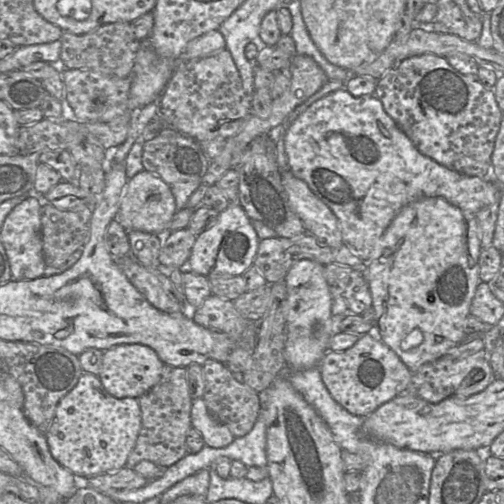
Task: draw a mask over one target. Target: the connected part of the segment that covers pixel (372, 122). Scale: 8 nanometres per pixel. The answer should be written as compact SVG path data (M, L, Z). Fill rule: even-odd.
M345 87L310 105L286 129L284 148L289 170L303 180L339 220L342 239L363 261L369 260L386 227L405 205L422 197L442 197L465 212L476 214L500 200L500 189L493 177L467 176L423 155L397 123L385 112L375 95L354 97Z

